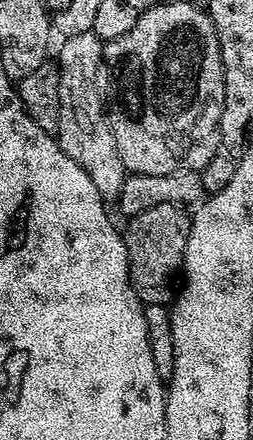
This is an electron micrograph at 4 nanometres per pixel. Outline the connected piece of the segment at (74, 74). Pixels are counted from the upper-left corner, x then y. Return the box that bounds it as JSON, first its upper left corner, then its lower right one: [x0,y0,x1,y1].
[58,32,126,202]

